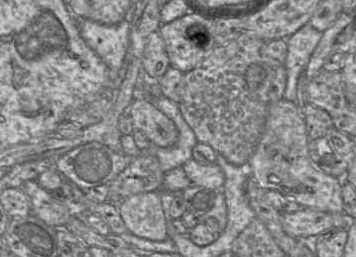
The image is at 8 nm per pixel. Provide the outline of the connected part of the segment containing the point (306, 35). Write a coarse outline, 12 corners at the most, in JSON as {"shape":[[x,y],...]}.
{"shape":[[307,23],[285,39],[284,99],[298,106],[297,81],[322,32]]}

